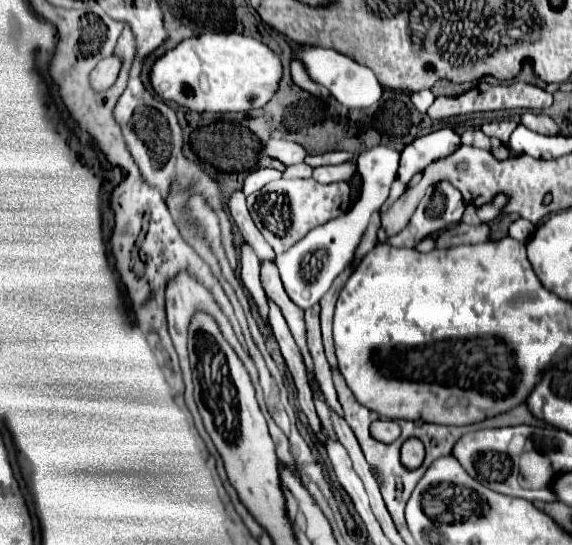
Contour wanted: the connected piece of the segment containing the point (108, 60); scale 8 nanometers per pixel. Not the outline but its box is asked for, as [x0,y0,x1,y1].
[90,55,122,91]

